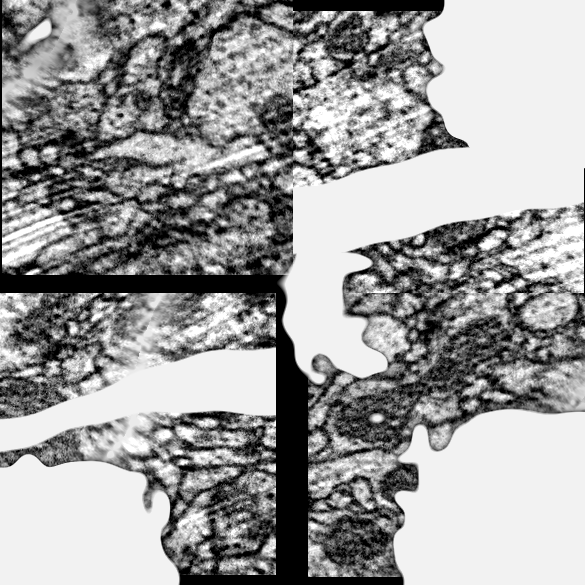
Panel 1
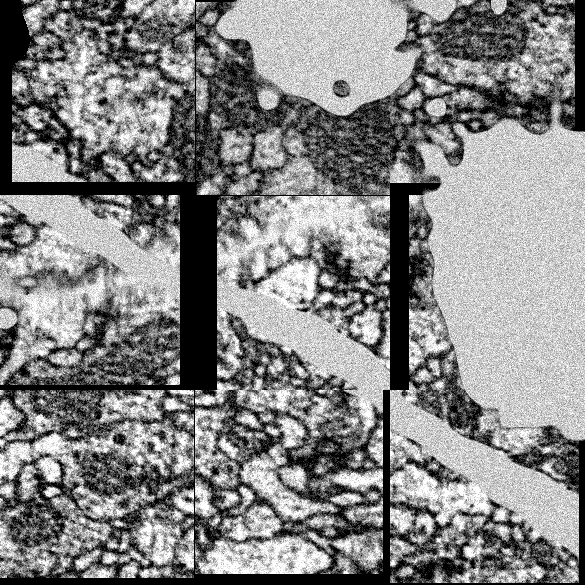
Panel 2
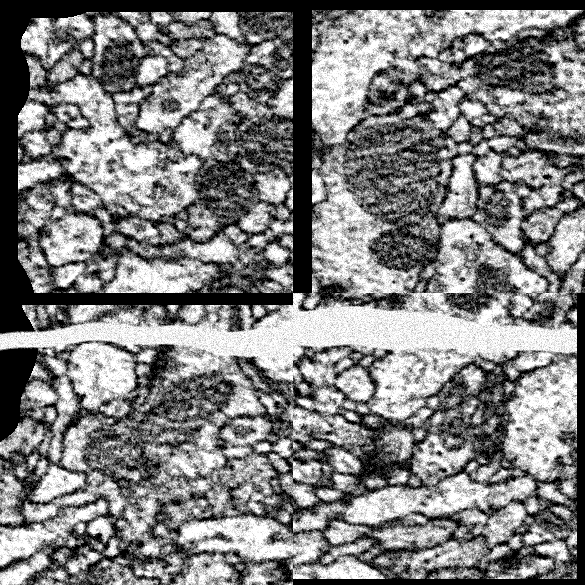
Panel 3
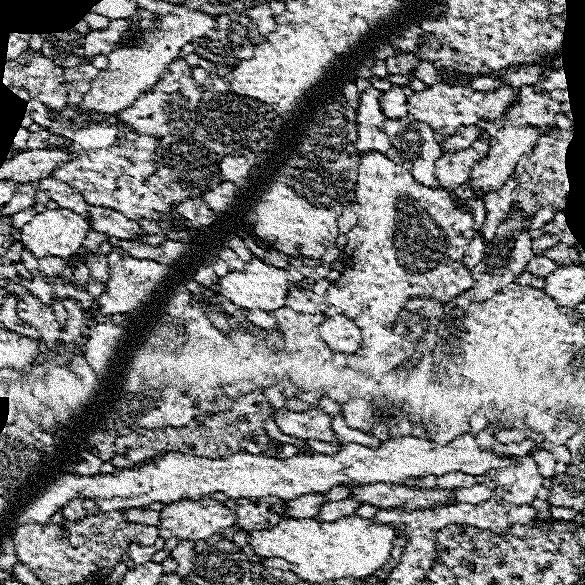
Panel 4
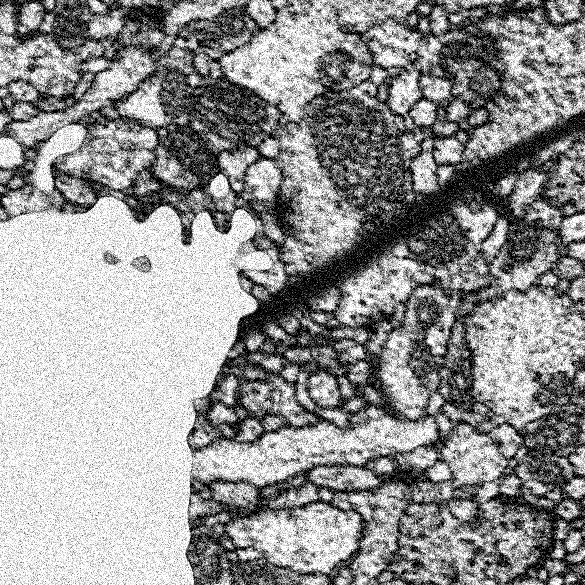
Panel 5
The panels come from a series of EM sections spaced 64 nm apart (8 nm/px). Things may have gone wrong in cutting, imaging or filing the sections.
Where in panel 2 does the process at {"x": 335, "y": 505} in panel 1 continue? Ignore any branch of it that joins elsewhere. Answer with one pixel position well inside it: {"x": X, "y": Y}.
{"x": 28, "y": 486}

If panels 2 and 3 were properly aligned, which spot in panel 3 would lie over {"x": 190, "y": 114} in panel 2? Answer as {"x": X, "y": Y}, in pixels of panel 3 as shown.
{"x": 214, "y": 179}

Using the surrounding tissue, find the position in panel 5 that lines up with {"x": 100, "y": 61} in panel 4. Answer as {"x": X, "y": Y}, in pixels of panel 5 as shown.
{"x": 106, "y": 51}

